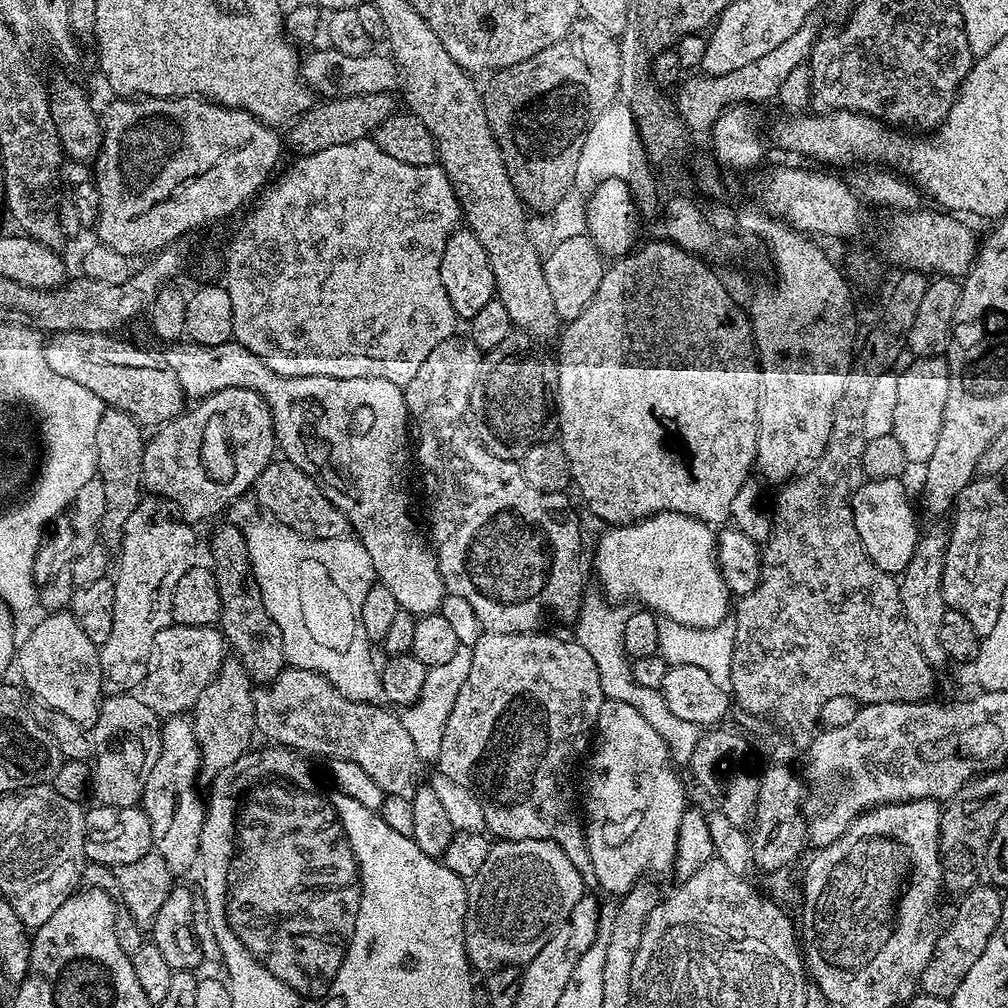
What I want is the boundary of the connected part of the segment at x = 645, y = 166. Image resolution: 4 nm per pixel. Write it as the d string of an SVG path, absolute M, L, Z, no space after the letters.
M614 102L606 106L606 110L595 113L582 142L575 187L588 194L601 180L623 180L632 192L632 199L636 201L639 211L652 212L656 208L656 184L652 181L651 171L653 169L644 155L632 111L624 103Z

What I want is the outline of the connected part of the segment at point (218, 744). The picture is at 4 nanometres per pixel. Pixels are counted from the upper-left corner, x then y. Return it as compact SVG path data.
M230 656L220 667L219 674L198 696L198 702L192 710L192 725L195 740L199 743L200 772L197 779L201 783L210 784L218 773L232 766L249 751L250 740L256 734L253 691L254 685L245 668L236 657Z

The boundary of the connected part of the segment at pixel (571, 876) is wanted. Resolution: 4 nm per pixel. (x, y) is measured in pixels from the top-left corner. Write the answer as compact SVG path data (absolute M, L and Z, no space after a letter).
M497 839L488 849L486 862L482 866L482 870L478 870L478 874L471 877L468 884L468 913L464 919L464 941L466 942L468 963L472 965L477 973L481 972L481 974L497 972L500 968L515 968L530 963L534 958L534 954L538 954L538 950L542 950L542 946L546 946L546 942L552 936L552 931L566 919L570 914L570 910L574 910L574 902L581 900L585 894L586 885L582 874L576 869L574 862L570 862L570 858L554 842L550 842L549 840Z

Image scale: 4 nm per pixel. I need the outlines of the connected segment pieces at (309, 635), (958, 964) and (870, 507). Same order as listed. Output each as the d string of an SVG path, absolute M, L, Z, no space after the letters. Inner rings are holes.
M248 498L239 501L235 512L236 517L234 517L234 523L236 527L239 528L240 533L246 538L246 550L248 551L250 562L252 563L252 573L258 582L258 590L262 590L262 602L266 602L266 610L270 614L270 618L274 618L278 630L282 630L282 646L284 647L285 661L293 668L301 668L302 670L310 670L311 672L322 674L334 687L336 687L336 690L342 693L346 698L366 702L367 704L377 703L377 701L383 697L384 691L380 685L378 664L372 661L373 645L370 643L368 635L366 634L366 626L362 626L362 602L366 602L366 594L372 588L373 584L377 583L374 562L370 562L370 554L366 554L366 546L362 546L360 540L345 538L344 536L330 538L329 540L305 538L293 528L287 528L286 525L281 524L279 520L274 520L267 514L259 514L260 516L256 516L256 512L258 513L257 505Z
M981 882L959 897L960 905L952 916L952 925L937 935L930 962L926 962L926 970L922 970L920 975L923 995L948 1000L958 990L958 986L962 986L962 978L966 978L966 974L970 974L970 966L982 958L982 950L986 950L986 942L1002 918L1002 906L1006 900L999 895L1003 896L995 887Z
M900 478L865 479L860 489L852 496L854 526L858 526L858 538L866 546L866 554L878 566L878 570L893 574L903 573L904 567L914 558L918 539L916 512L912 500L904 489L905 481Z

